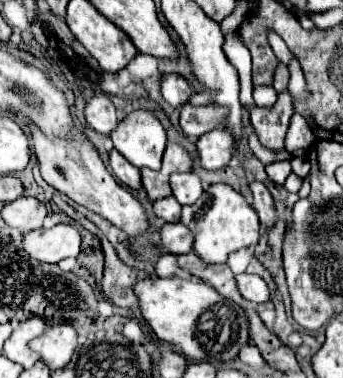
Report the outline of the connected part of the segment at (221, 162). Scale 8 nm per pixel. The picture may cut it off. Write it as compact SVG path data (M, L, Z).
M213 129L199 137L197 141L197 153L199 163L203 169L217 171L225 165L229 165L231 149L233 147L233 135L227 129Z

